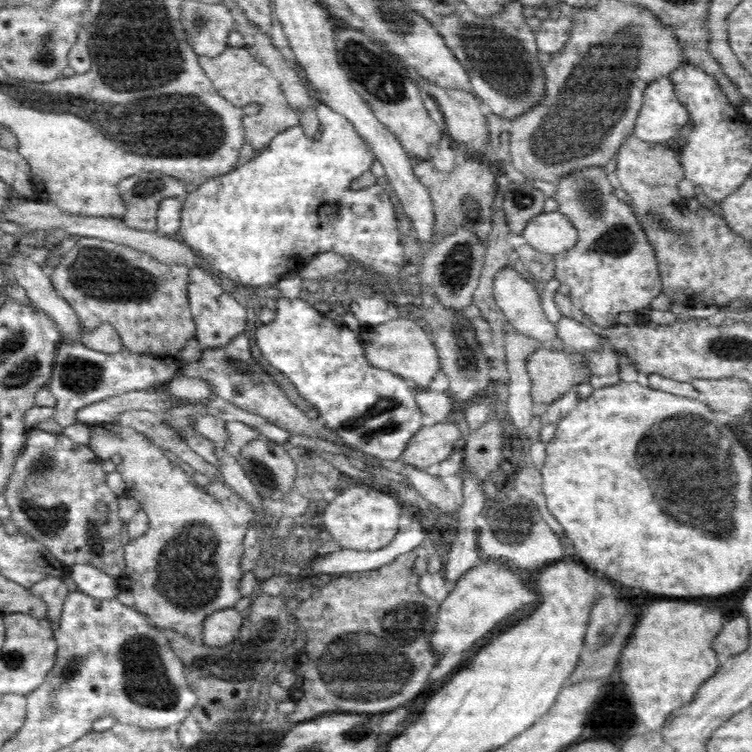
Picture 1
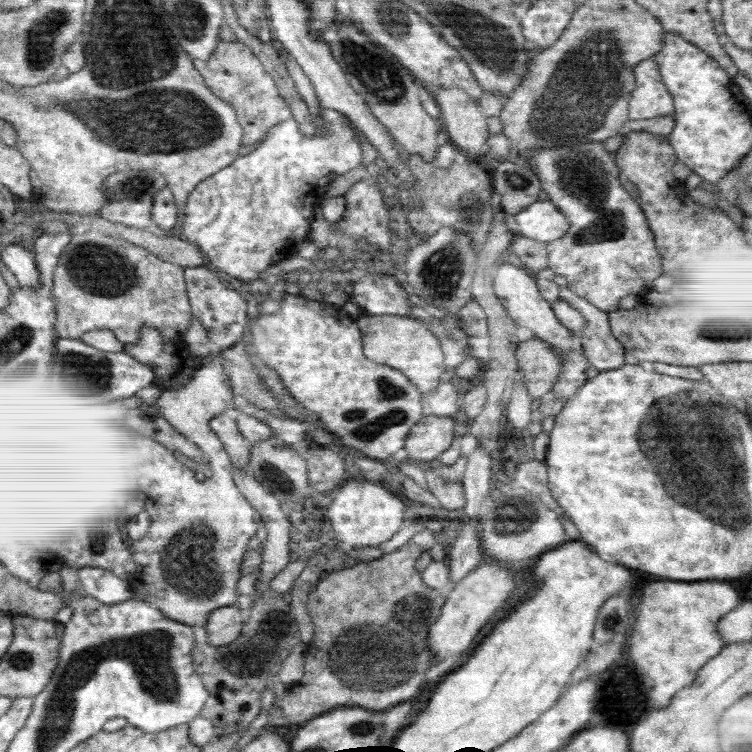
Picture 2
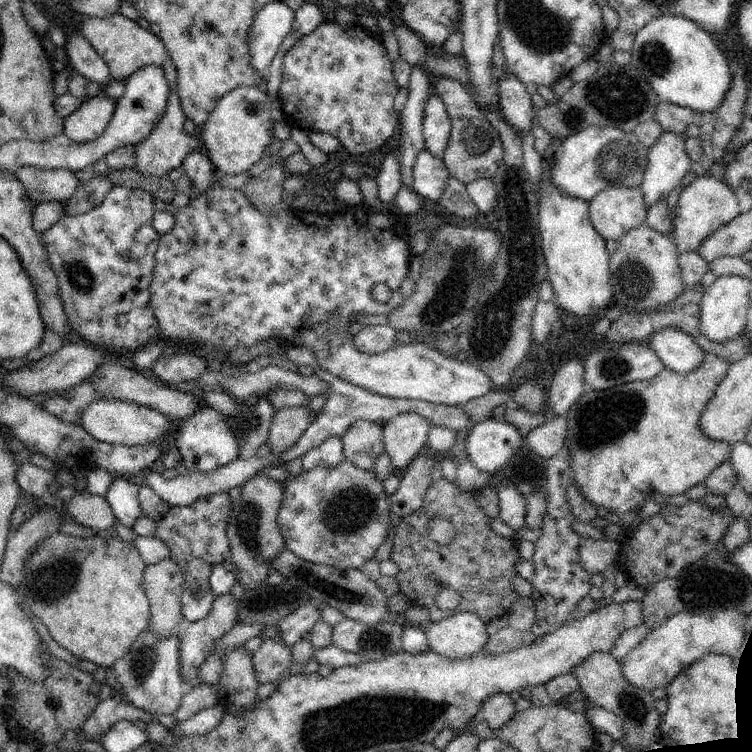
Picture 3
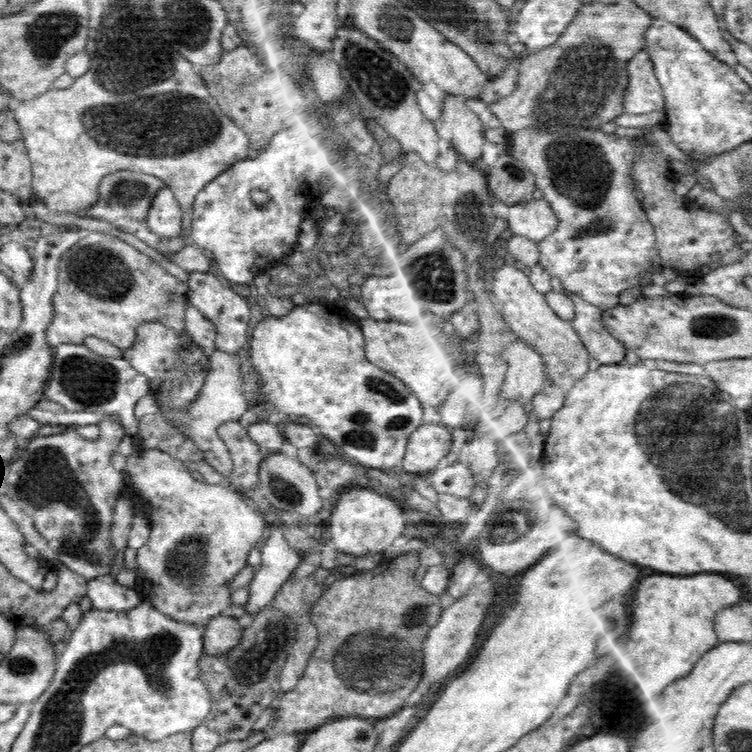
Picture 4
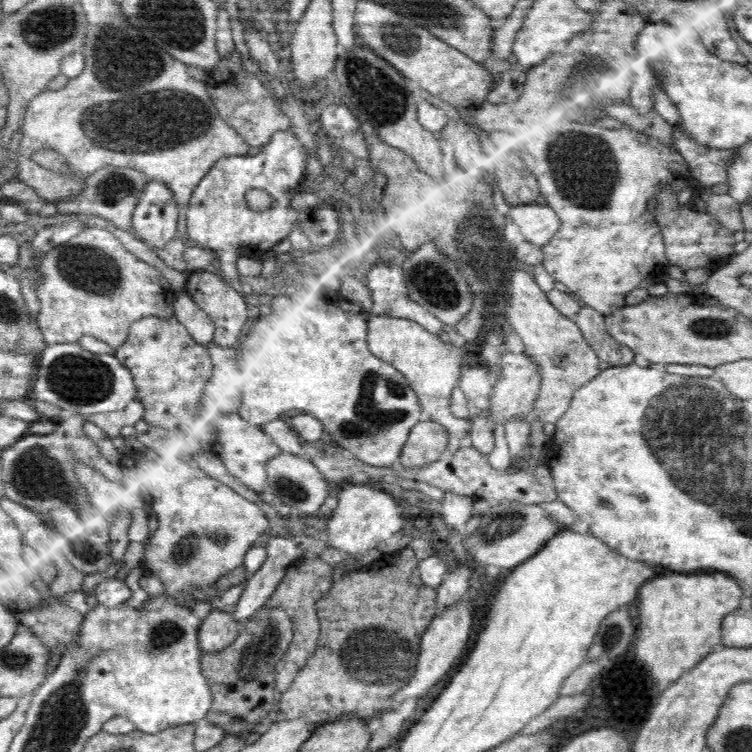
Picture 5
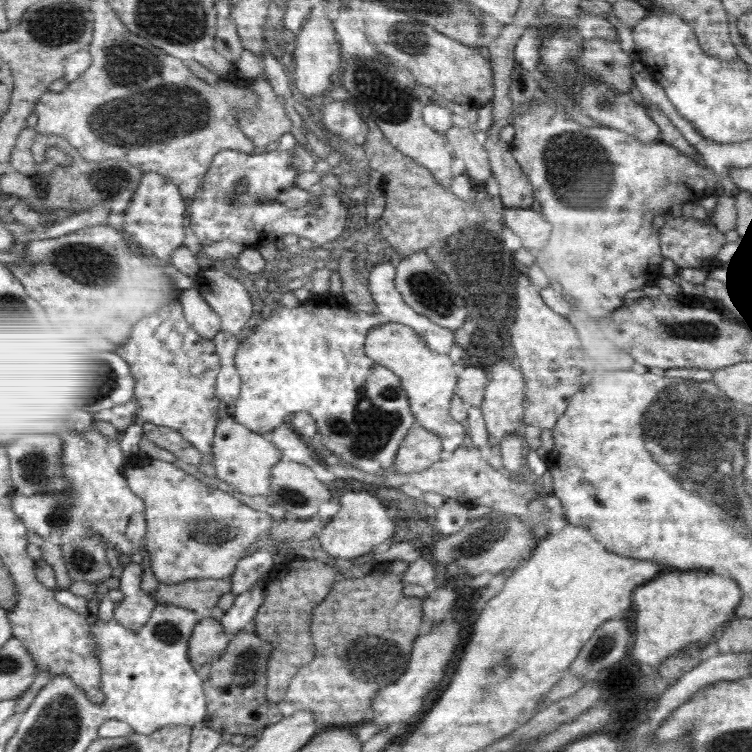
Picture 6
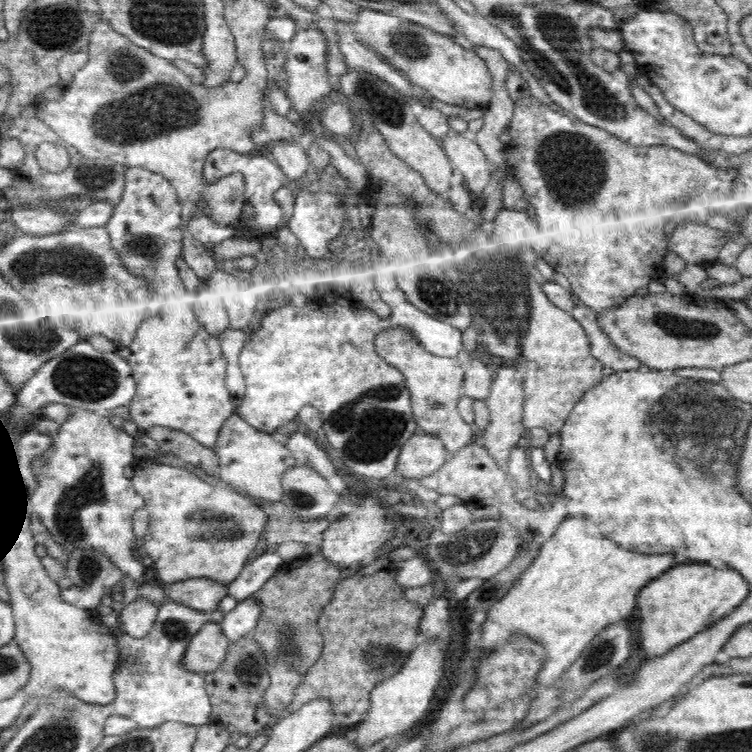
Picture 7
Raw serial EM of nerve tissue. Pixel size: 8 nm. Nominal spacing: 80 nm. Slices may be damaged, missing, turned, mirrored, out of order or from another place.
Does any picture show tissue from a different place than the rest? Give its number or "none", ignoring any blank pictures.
3

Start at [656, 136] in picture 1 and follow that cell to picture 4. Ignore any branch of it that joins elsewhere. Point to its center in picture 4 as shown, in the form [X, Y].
[644, 94]

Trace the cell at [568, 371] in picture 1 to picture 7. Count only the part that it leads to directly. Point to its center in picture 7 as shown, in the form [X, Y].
[506, 402]

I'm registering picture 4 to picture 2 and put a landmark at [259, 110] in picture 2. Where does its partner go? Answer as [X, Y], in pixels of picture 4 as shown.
[262, 115]

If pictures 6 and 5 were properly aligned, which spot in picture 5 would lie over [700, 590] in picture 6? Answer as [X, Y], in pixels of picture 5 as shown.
[704, 587]

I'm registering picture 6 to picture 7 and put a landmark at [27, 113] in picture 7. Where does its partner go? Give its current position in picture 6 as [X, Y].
[32, 112]

